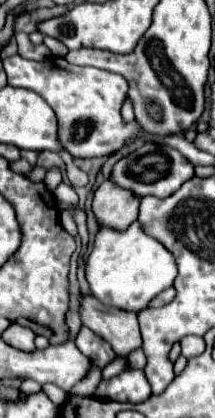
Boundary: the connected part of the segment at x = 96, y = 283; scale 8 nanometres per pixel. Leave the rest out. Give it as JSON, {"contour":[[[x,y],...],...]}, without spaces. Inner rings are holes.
{"contour":[[[138,220],[132,226],[128,226],[128,230],[108,230],[106,226],[100,228],[100,232],[96,234],[96,240],[94,240],[94,250],[86,260],[86,280],[90,282],[92,294],[106,306],[134,310],[134,312],[144,310],[158,292],[170,288],[176,274],[178,274],[178,268],[176,268],[176,260],[174,260],[172,252],[166,250],[166,246],[162,242],[148,236],[142,230]]]}

